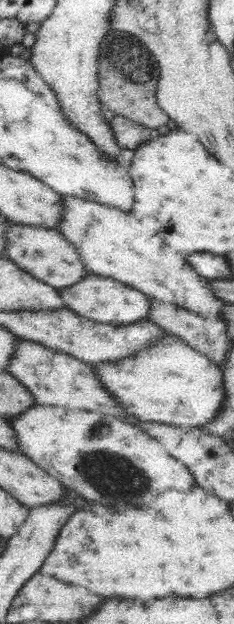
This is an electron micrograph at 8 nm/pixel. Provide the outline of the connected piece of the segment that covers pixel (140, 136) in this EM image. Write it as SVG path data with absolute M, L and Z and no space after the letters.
M115 115L109 124L121 149L128 148L135 151L136 148L140 147L140 144L144 144L153 138L159 138L157 129L138 124L125 116Z

